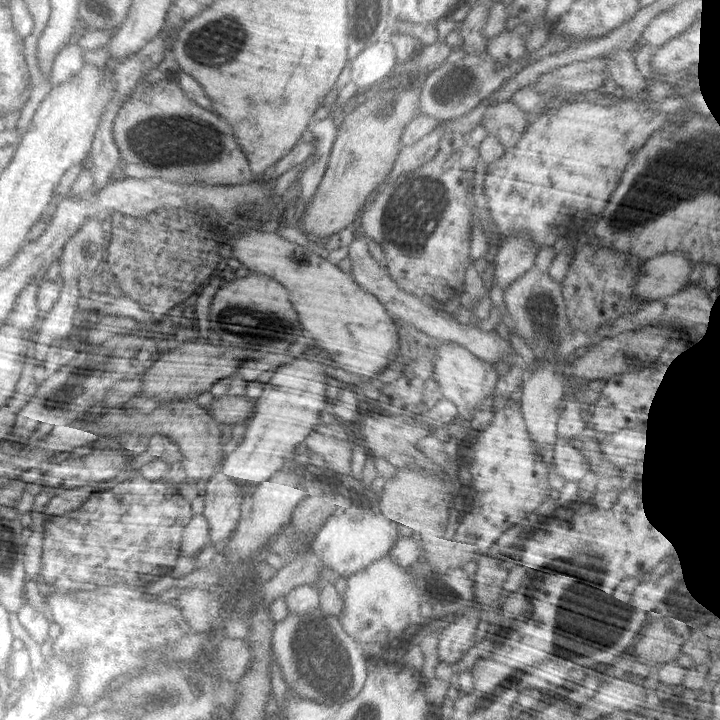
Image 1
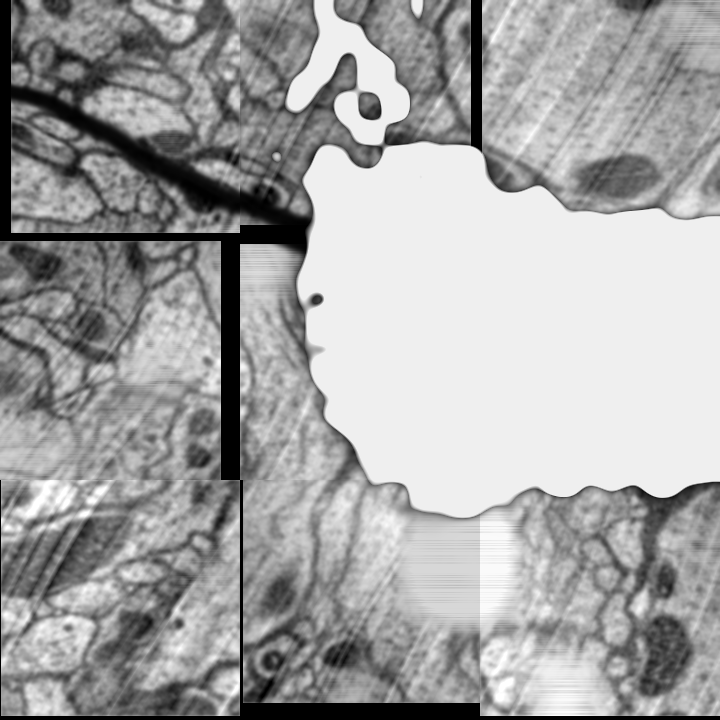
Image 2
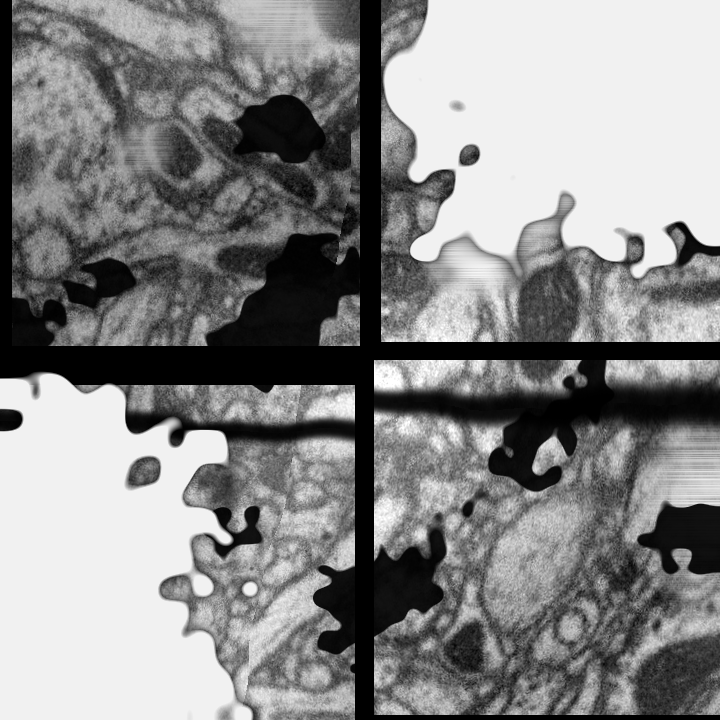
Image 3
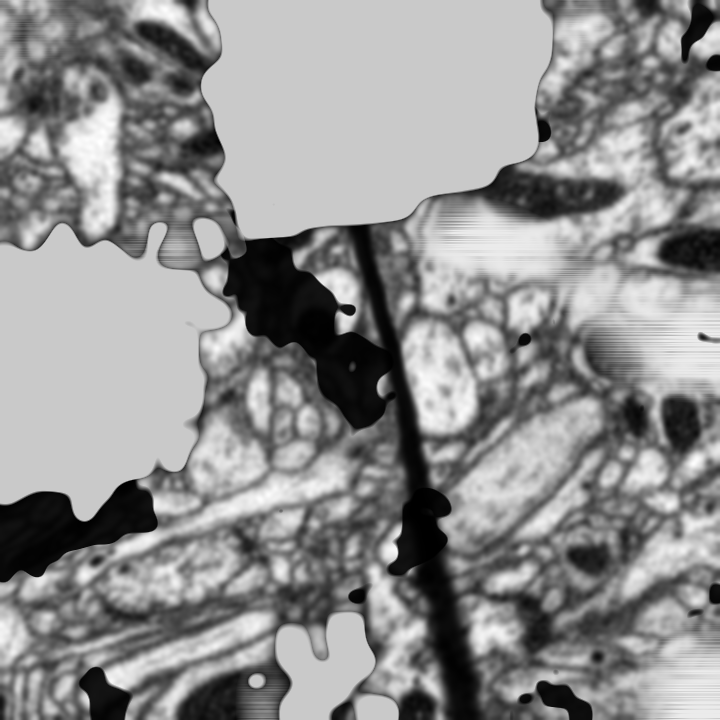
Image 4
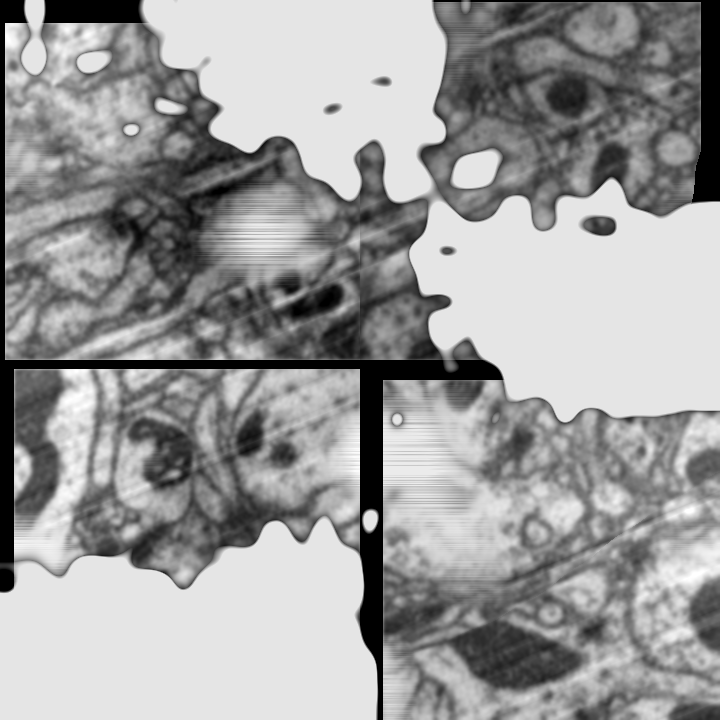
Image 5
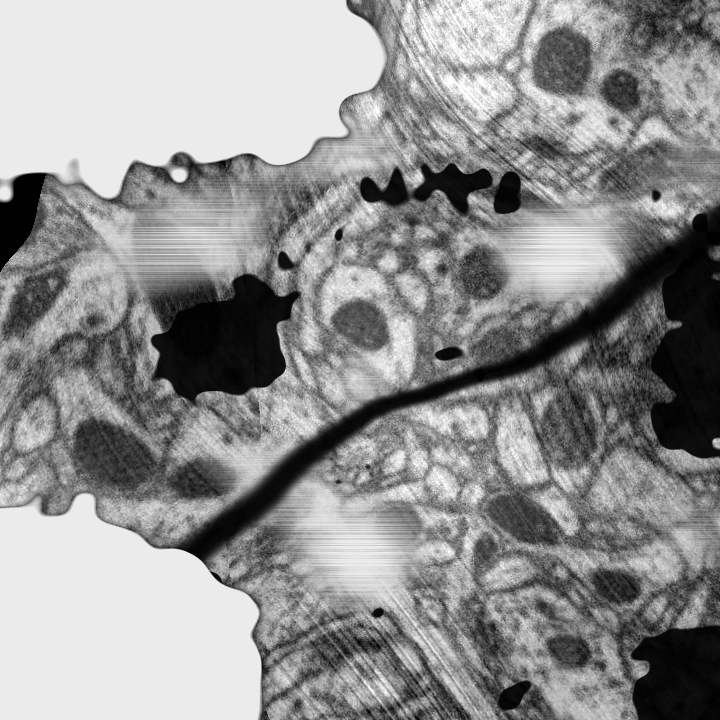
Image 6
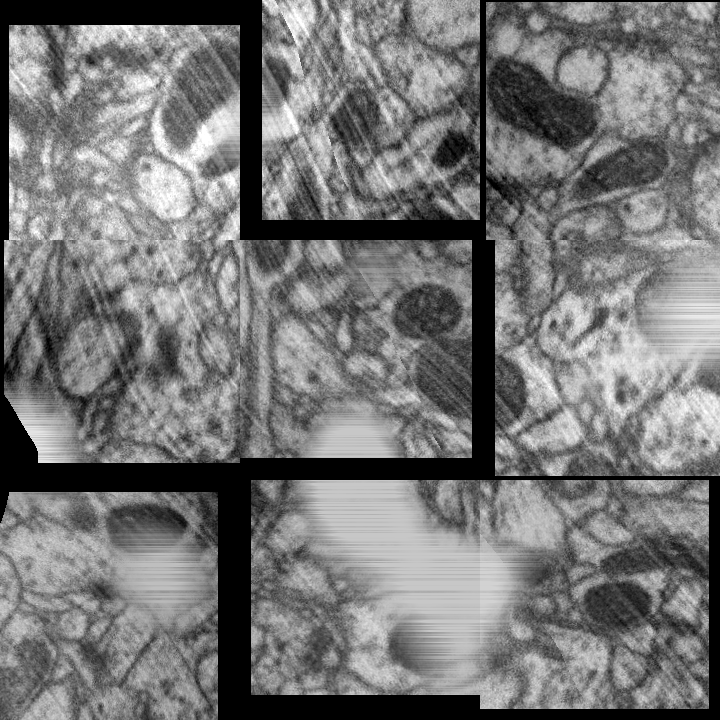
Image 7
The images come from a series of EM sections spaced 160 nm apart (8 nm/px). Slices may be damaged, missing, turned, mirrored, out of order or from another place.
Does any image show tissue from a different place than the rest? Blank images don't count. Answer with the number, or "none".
2

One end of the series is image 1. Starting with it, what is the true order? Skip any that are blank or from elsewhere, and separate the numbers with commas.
1, 3, 4, 5, 6, 7

